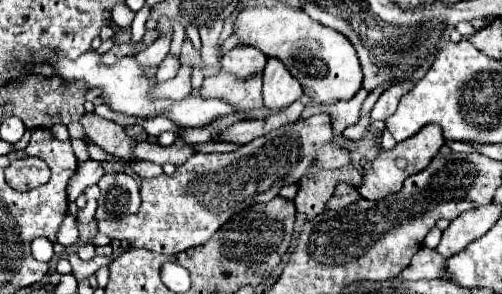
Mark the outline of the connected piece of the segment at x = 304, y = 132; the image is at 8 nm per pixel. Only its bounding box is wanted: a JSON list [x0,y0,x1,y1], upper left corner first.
[99,114,349,254]

